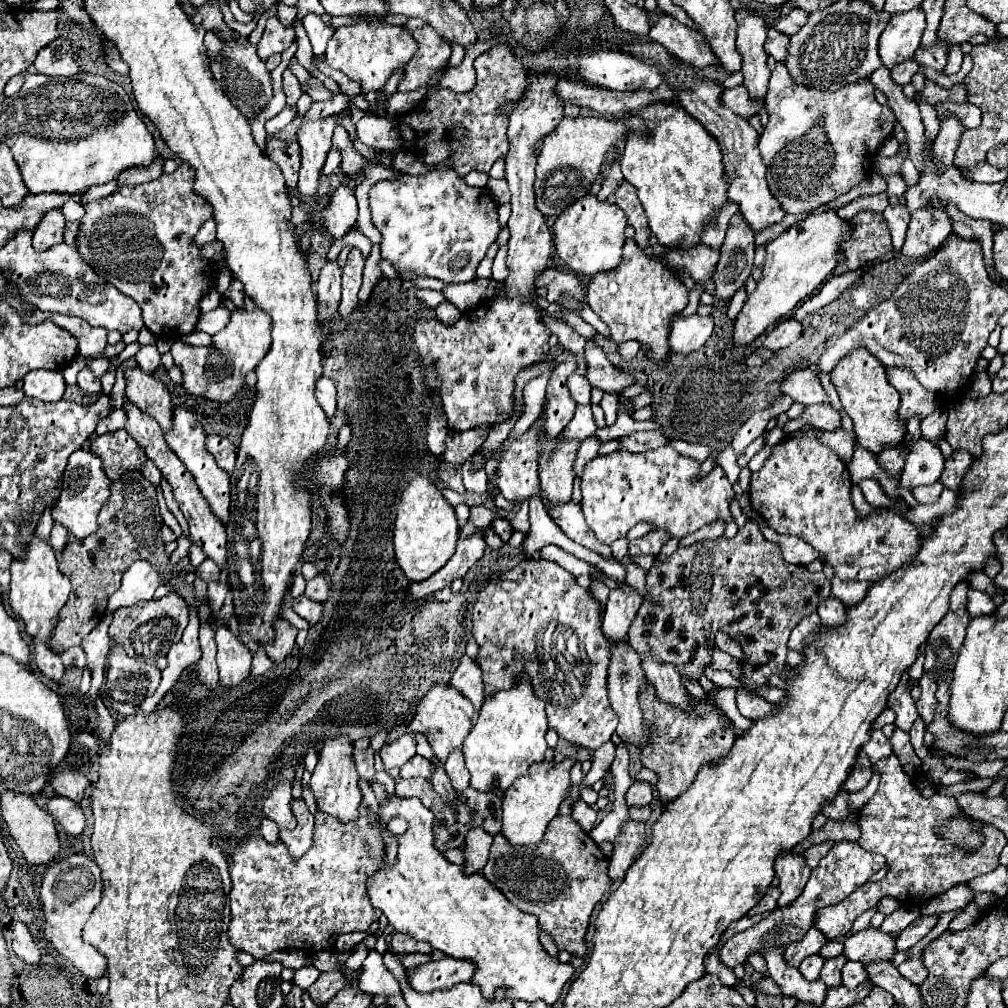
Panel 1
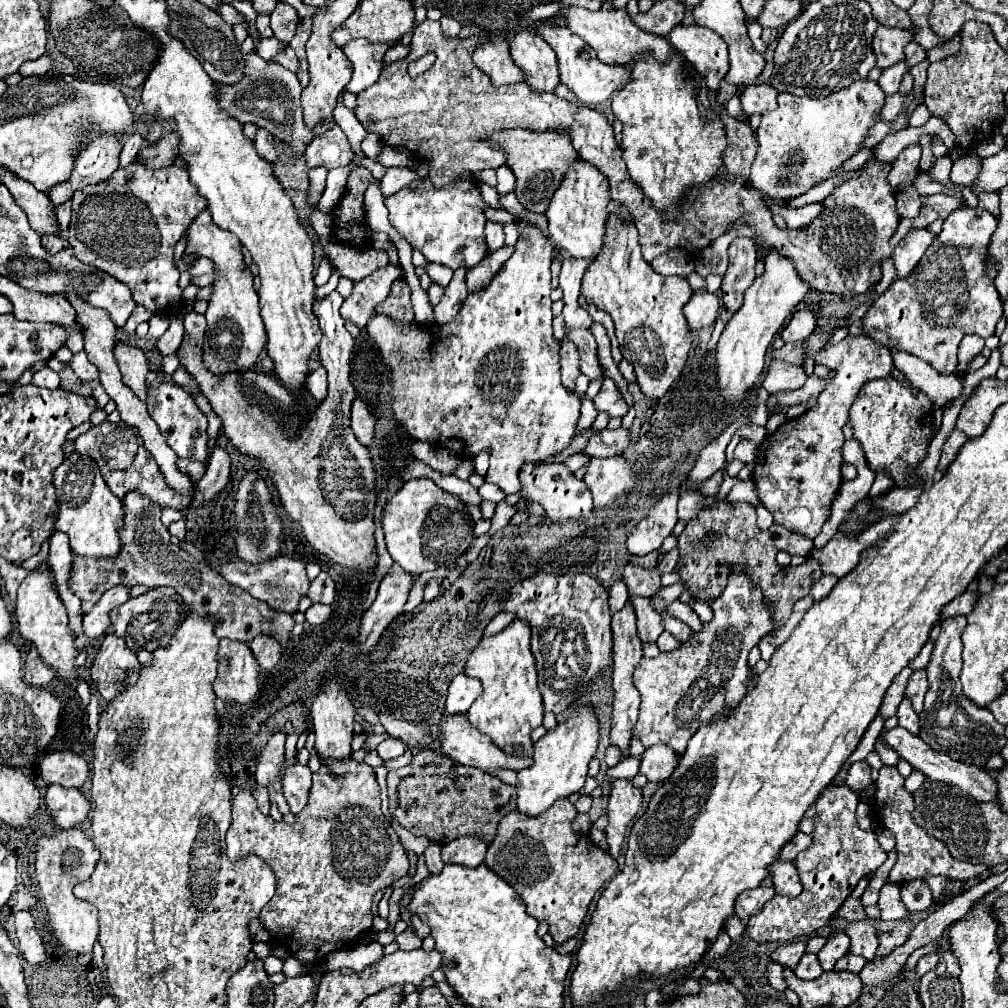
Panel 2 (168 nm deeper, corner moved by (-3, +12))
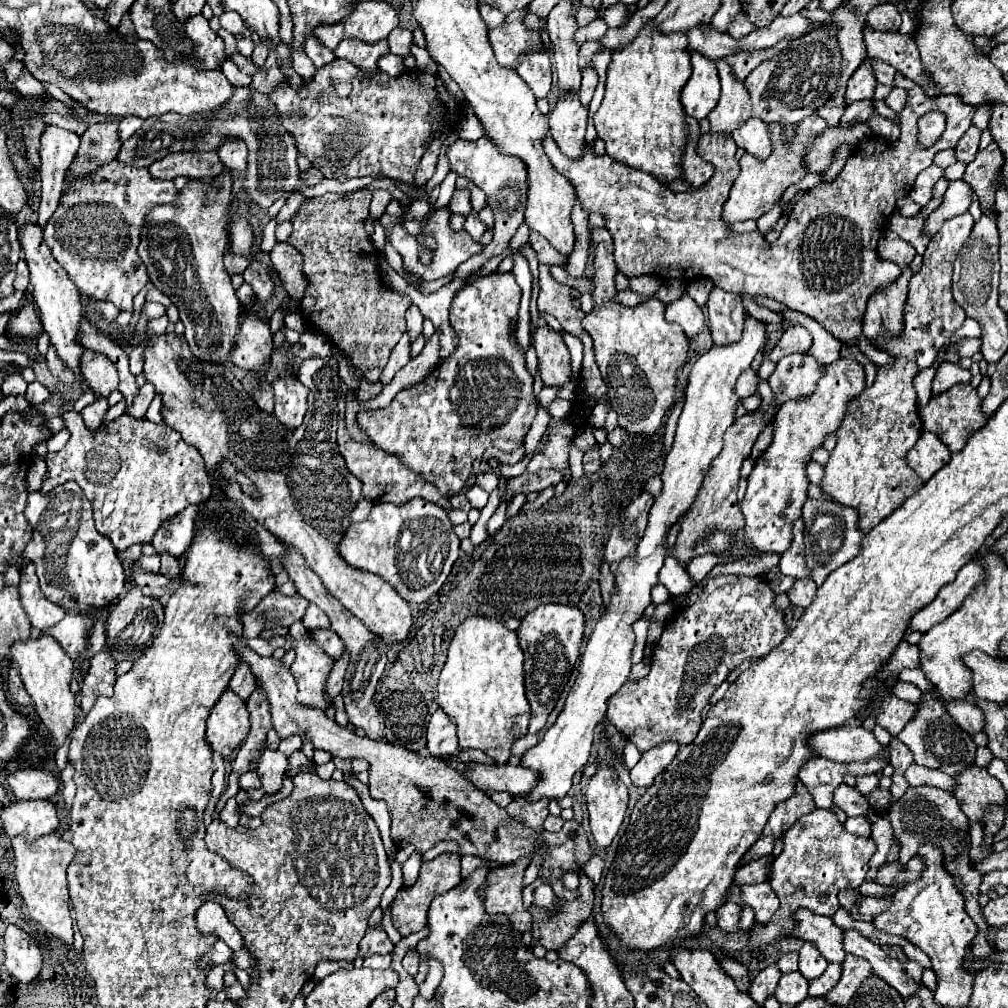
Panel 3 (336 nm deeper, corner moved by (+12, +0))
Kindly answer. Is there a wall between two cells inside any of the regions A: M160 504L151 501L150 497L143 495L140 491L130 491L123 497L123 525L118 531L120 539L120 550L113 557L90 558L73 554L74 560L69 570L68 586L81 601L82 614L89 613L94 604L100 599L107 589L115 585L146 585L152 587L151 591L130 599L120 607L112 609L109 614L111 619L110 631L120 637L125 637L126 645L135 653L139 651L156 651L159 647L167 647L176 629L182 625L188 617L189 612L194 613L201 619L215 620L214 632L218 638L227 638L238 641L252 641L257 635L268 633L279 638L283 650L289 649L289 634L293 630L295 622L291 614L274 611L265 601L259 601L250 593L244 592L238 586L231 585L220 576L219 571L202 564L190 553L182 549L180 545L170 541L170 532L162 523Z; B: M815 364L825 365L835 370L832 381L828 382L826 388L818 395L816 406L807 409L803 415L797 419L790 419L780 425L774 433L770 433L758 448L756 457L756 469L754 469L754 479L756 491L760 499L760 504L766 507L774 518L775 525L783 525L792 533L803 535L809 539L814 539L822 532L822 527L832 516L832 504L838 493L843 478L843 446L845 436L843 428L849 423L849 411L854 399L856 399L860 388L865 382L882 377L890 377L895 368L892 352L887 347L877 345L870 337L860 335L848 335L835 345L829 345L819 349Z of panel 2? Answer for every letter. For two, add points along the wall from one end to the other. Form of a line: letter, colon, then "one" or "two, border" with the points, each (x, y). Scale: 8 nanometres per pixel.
A: two, border (153, 588), (161, 585), (171, 586), (189, 611)
B: one

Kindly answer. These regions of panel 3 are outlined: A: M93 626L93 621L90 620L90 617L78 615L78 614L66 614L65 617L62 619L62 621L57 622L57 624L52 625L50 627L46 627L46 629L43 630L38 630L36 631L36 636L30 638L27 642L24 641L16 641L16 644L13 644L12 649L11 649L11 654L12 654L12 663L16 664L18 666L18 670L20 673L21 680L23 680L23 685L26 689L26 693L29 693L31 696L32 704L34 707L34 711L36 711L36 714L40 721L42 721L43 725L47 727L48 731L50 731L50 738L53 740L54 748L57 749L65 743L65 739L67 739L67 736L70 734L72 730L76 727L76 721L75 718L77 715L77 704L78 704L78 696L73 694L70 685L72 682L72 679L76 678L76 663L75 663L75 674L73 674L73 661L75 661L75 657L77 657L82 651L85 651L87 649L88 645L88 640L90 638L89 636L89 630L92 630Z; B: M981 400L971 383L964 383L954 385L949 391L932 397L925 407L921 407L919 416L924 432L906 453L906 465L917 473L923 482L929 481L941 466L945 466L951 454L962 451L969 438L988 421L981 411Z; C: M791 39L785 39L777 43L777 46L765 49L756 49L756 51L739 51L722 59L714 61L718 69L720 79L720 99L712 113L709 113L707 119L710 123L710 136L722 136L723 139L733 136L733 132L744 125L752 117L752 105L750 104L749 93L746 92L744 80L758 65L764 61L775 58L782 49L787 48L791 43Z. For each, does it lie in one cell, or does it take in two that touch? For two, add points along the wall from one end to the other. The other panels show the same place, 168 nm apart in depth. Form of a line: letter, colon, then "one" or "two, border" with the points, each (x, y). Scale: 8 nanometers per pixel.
A: two, border (36, 636), (50, 636), (66, 654), (73, 657)
B: two, border (924, 432), (932, 432), (950, 454)
C: two, border (722, 59), (730, 68), (732, 74), (743, 82)

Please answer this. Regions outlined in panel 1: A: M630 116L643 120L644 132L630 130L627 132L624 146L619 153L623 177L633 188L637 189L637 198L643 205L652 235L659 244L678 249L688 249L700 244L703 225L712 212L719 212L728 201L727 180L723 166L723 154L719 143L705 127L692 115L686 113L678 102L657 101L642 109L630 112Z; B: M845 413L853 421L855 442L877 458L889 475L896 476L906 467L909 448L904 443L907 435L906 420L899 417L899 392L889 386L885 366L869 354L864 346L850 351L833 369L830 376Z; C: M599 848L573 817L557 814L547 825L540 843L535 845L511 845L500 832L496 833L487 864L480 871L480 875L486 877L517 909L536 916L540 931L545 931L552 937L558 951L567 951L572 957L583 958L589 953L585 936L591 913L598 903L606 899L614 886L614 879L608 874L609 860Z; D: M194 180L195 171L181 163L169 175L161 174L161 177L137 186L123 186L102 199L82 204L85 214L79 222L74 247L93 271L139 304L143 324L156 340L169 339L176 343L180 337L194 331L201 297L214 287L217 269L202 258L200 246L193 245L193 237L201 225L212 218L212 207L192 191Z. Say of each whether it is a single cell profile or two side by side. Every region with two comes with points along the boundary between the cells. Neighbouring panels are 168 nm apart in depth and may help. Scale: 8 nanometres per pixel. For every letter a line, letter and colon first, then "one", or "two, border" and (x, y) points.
A: one
B: two, border (904, 444), (892, 447), (886, 446), (876, 456)
C: one
D: one

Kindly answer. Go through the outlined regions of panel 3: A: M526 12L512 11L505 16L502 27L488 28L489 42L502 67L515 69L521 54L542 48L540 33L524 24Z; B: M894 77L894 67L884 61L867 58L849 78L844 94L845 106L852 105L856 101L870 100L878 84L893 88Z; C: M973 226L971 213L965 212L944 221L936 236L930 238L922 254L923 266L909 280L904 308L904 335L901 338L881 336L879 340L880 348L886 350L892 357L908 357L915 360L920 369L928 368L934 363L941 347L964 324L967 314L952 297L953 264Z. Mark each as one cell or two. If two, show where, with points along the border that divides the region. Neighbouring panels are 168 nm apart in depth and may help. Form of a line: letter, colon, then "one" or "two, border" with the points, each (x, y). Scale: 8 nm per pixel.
A: one
B: two, border (872, 60), (869, 63), (869, 70), (878, 83)
C: one

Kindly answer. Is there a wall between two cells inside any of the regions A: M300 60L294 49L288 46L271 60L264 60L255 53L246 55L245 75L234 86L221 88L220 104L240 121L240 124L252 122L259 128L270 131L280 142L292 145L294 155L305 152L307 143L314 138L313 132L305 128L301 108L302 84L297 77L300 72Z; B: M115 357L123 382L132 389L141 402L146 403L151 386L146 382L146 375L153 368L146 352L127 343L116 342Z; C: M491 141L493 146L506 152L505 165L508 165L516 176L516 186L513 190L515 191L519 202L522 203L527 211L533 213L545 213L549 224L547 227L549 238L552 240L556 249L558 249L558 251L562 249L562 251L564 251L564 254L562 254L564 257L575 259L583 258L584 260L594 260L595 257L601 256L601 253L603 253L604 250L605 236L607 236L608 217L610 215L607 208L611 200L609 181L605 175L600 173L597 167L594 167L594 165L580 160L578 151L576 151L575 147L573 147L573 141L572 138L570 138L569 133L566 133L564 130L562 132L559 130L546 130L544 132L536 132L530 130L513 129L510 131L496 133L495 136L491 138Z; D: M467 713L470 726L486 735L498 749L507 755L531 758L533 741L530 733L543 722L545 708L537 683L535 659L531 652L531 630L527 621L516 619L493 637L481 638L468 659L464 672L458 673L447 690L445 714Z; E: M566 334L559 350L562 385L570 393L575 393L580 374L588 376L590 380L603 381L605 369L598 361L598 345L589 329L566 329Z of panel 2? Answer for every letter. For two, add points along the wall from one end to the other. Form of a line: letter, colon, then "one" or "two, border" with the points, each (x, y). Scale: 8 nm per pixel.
A: two, border (271, 59), (279, 62), (296, 74)
B: one
C: two, border (579, 160), (576, 160), (565, 173), (563, 181), (553, 192), (545, 212)
D: two, border (463, 672), (477, 678), (482, 685), (480, 694), (471, 703), (467, 712)
E: two, border (566, 339), (570, 340), (578, 349), (581, 373)

